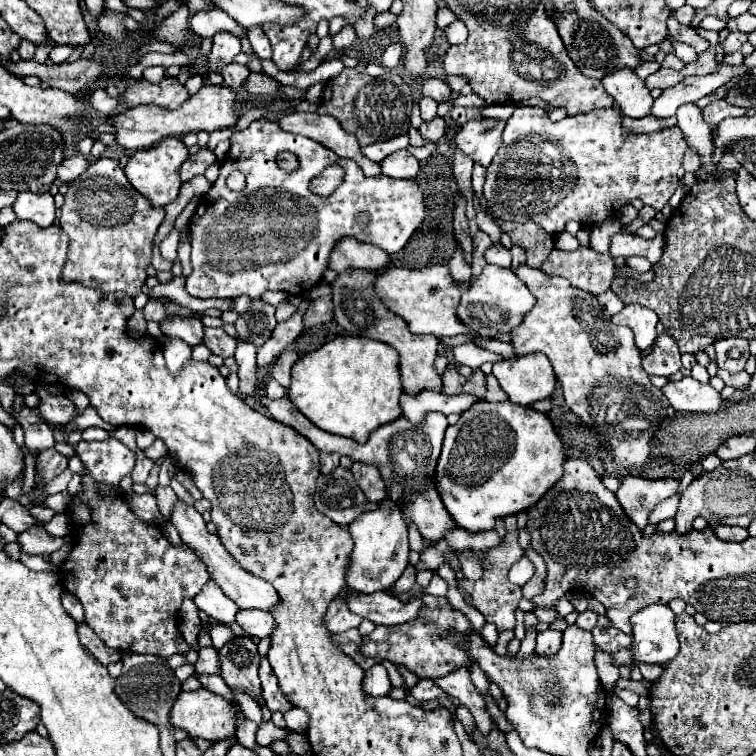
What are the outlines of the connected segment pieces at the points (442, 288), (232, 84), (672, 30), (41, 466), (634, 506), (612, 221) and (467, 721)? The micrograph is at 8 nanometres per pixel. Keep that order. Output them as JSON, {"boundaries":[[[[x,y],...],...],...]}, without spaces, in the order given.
{"boundaries":[[[[440,264],[426,266],[420,270],[390,266],[380,274],[376,274],[374,280],[374,292],[380,296],[380,300],[386,304],[388,310],[406,320],[412,334],[432,334],[436,338],[454,334],[476,334],[472,328],[464,326],[456,318],[456,306],[460,304],[460,296],[466,288],[468,282],[464,284],[454,282],[448,274],[448,268]]],[[[228,64],[222,70],[222,78],[224,78],[224,86],[232,88],[232,90],[242,90],[246,86],[246,80],[250,76],[250,70],[242,64]]],[[[668,18],[668,34],[678,40],[678,42],[684,42],[684,44],[690,44],[698,54],[702,54],[704,50],[710,48],[708,40],[704,40],[692,26],[682,26],[678,24],[676,18]]],[[[54,448],[40,452],[36,458],[36,484],[50,482],[58,474],[62,474],[66,466],[68,466],[68,458],[58,454]]],[[[626,476],[622,478],[622,484],[616,492],[616,498],[628,518],[638,528],[648,526],[648,516],[650,512],[658,506],[658,502],[676,496],[678,494],[680,480],[664,478],[664,480],[646,480],[638,476]]],[[[609,216],[604,222],[594,226],[590,232],[590,248],[602,254],[610,252],[610,238],[621,231],[621,223],[615,216]]],[[[460,704],[460,706],[454,706],[452,708],[452,714],[464,724],[464,728],[466,728],[466,732],[472,736],[472,730],[474,730],[474,718],[472,718],[472,714]]]]}

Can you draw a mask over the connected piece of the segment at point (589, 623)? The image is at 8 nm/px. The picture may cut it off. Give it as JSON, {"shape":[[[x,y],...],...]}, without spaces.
{"shape":[[[582,612],[582,614],[578,614],[578,620],[576,620],[576,626],[580,626],[580,628],[584,628],[584,630],[592,630],[594,628],[594,624],[596,624],[596,614],[594,612]]]}

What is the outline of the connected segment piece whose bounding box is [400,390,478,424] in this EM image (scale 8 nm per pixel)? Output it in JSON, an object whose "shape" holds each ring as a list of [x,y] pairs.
{"shape":[[[420,392],[416,396],[402,394],[400,406],[402,414],[410,422],[422,422],[424,414],[428,412],[442,412],[442,414],[464,414],[472,404],[476,404],[478,398],[472,398],[470,394],[458,394],[458,396],[448,396],[448,394],[438,394],[438,392]]]}

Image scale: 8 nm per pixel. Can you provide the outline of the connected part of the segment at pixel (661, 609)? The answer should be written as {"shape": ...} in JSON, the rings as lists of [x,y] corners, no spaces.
{"shape":[[[652,604],[638,610],[632,618],[632,652],[636,662],[666,664],[678,654],[674,612],[668,606]]]}

